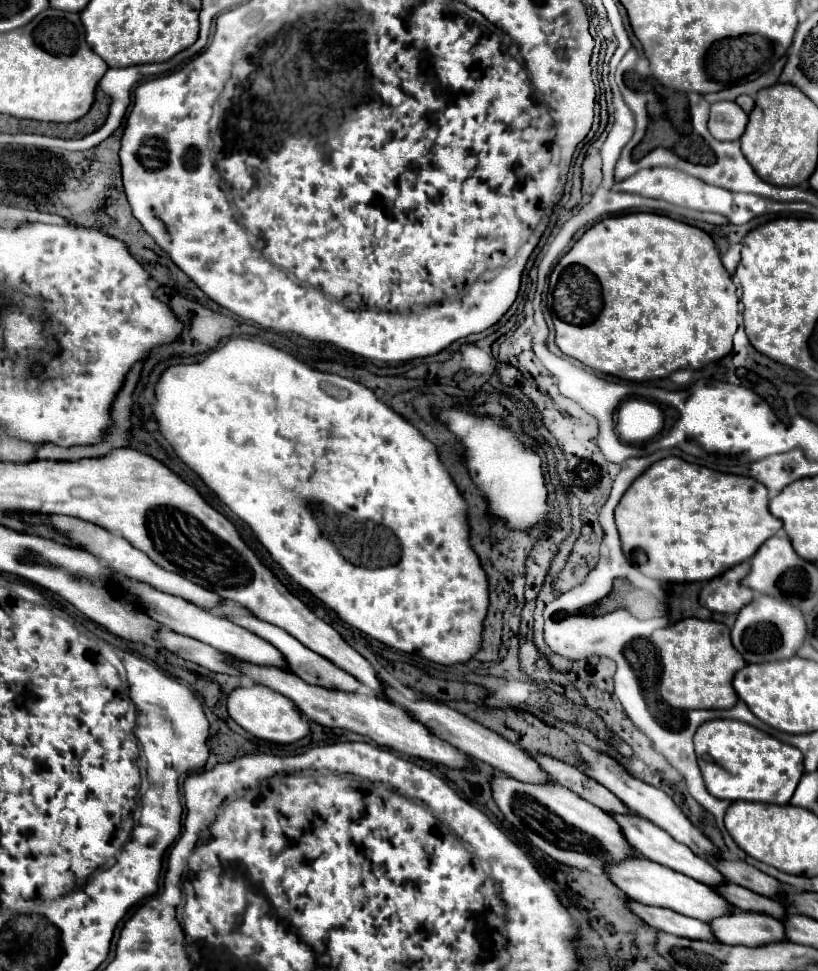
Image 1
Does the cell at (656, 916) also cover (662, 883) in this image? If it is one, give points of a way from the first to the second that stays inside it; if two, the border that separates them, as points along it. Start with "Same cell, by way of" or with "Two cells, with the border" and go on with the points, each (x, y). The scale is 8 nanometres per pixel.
Two cells, with the border (628, 899), (639, 901), (644, 905), (672, 909), (676, 913), (707, 922)

